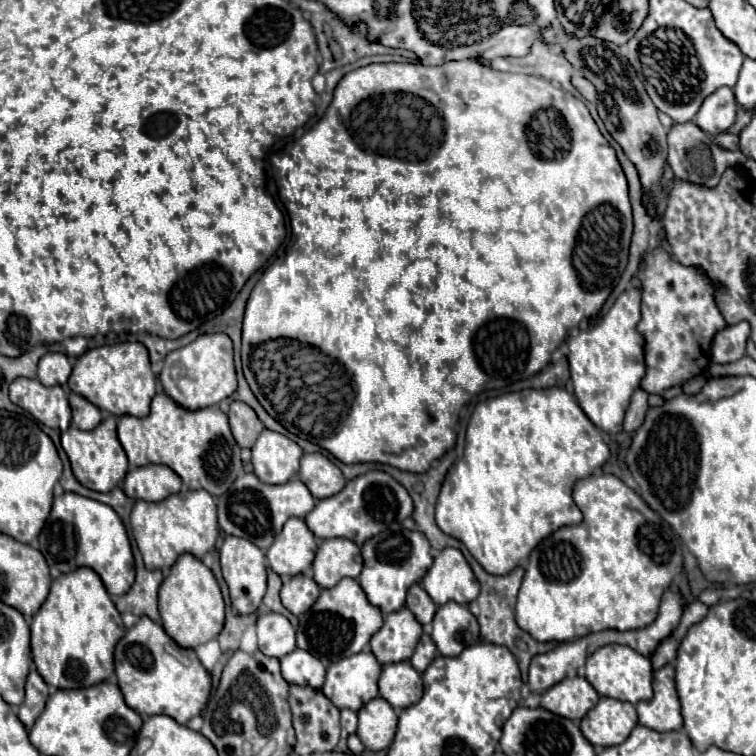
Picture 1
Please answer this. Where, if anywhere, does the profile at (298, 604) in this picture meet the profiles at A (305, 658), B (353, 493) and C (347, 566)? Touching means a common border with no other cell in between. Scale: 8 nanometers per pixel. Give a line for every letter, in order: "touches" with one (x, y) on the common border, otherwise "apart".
A: apart
B: apart
C: touches (315, 581)

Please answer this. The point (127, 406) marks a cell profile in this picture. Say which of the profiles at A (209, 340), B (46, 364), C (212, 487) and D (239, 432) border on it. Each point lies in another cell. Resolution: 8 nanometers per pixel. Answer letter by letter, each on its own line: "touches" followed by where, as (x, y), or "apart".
A: touches (156, 379)
B: touches (70, 373)
C: touches (142, 416)
D: apart

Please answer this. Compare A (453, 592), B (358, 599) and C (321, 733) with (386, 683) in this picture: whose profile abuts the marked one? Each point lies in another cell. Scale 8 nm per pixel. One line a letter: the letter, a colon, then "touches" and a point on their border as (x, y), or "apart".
A: apart
B: apart
C: apart

